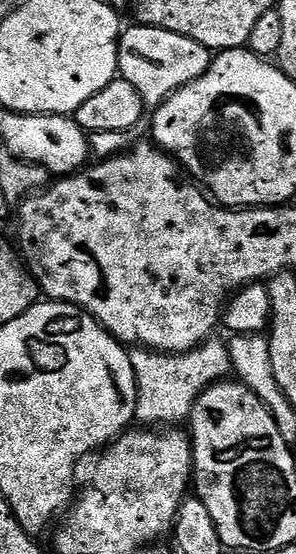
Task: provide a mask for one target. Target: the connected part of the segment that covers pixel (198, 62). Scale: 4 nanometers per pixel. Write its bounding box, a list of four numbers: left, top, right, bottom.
[119,24,213,108]

